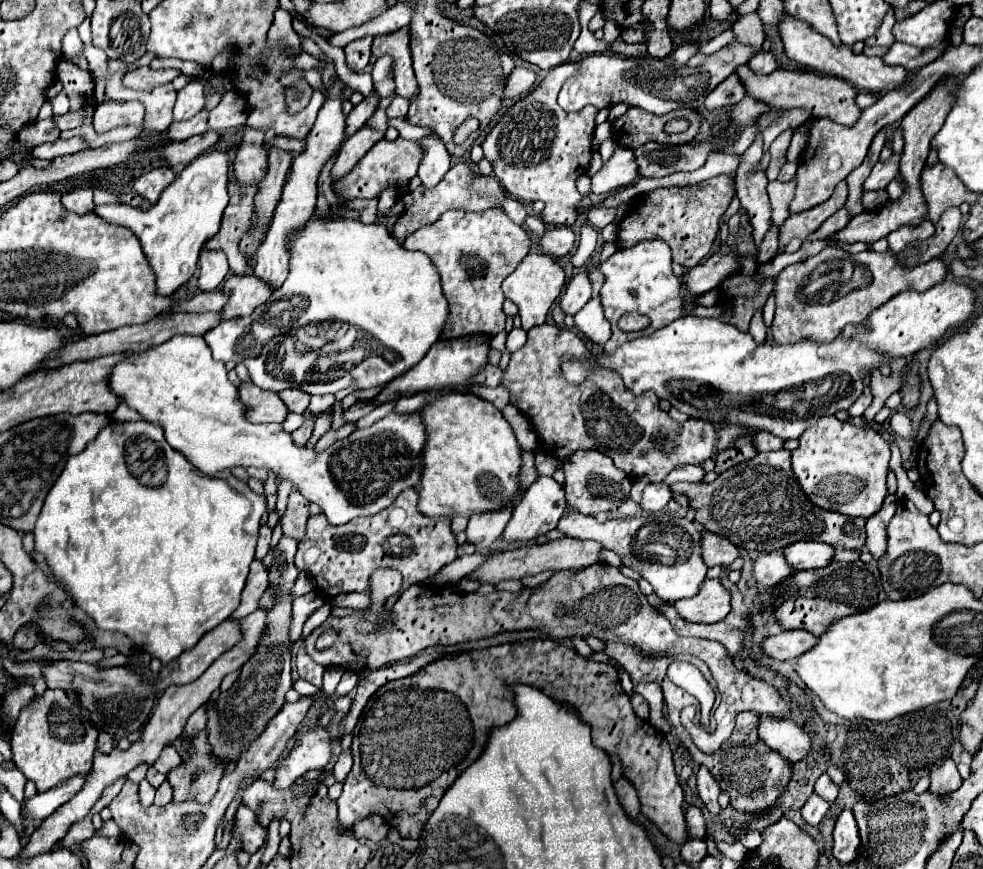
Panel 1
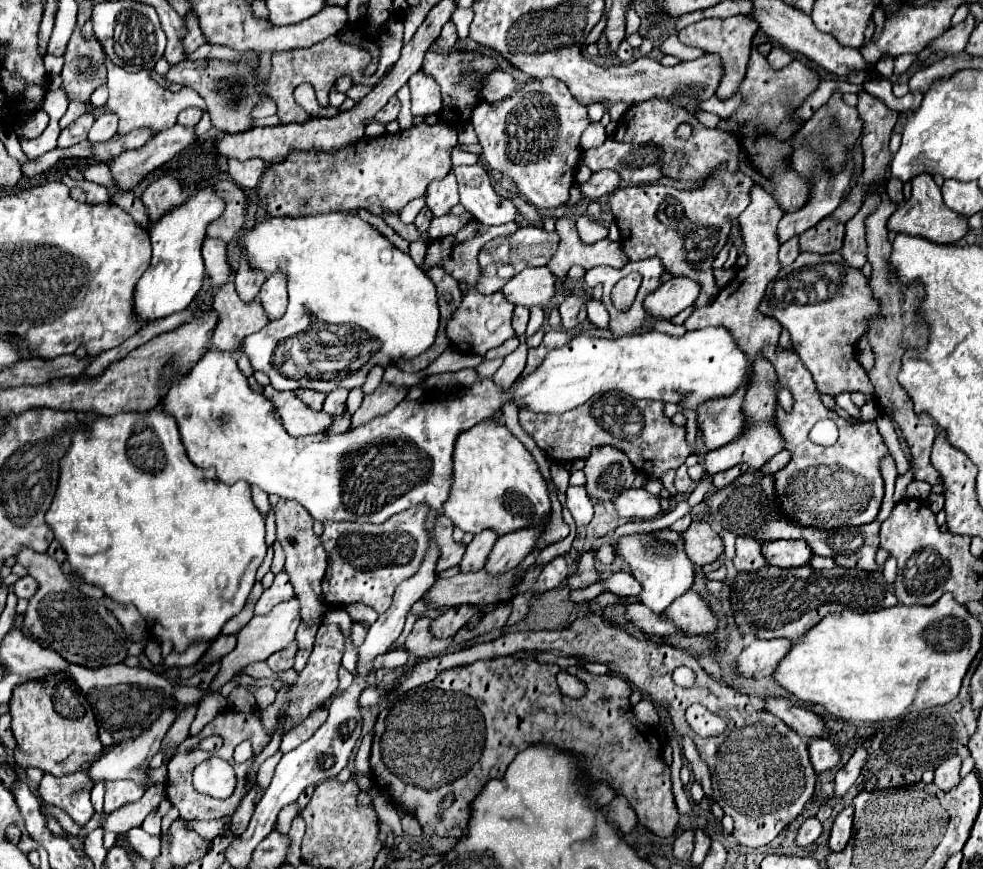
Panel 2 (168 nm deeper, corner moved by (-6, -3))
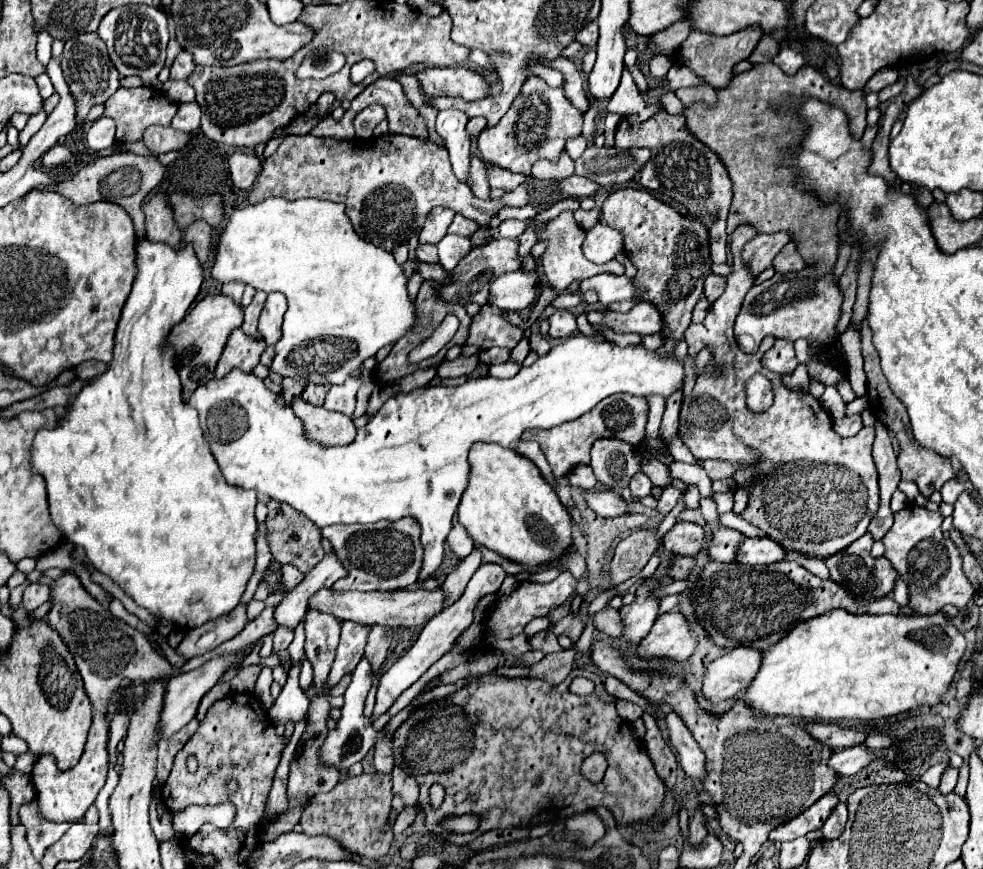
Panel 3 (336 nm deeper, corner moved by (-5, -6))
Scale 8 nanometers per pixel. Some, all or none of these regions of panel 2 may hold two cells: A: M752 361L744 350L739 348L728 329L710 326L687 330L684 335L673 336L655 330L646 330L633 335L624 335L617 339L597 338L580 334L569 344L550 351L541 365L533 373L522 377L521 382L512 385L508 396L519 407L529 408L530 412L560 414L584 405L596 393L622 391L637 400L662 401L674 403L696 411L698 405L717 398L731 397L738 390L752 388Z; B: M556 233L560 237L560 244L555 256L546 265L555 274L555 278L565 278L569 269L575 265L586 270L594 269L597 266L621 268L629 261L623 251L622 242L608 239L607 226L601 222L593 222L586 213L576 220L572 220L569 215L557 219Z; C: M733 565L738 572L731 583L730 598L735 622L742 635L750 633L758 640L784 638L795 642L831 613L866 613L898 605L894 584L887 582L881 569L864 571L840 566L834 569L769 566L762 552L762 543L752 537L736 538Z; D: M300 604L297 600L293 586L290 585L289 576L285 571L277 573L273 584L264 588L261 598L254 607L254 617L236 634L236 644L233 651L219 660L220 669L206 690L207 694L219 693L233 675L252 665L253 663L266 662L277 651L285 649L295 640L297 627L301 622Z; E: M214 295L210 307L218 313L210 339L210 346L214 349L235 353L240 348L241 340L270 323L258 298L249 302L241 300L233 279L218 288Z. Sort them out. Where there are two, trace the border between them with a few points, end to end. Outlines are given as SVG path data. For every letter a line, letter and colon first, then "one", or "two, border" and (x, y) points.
A: one
B: two, border (576, 220), (575, 227), (578, 236), (586, 244), (594, 243), (604, 237), (606, 238)
C: two, border (769, 566), (763, 566), (751, 572), (738, 572)
D: two, border (295, 598), (282, 601), (268, 613), (254, 615)
E: one

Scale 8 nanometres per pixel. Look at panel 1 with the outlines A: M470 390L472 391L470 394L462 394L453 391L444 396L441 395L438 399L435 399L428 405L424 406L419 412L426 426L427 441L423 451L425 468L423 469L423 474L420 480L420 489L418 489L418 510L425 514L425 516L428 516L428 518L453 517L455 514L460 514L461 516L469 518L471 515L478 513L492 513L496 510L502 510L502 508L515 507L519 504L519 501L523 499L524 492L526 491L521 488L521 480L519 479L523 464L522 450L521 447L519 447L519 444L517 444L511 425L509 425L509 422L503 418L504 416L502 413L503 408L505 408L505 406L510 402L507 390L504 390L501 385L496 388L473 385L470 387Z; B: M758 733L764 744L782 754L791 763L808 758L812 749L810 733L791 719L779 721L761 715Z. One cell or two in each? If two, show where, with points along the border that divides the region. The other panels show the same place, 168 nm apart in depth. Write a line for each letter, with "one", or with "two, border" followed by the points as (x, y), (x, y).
A: two, border (472, 393), (490, 401), (501, 411)
B: one

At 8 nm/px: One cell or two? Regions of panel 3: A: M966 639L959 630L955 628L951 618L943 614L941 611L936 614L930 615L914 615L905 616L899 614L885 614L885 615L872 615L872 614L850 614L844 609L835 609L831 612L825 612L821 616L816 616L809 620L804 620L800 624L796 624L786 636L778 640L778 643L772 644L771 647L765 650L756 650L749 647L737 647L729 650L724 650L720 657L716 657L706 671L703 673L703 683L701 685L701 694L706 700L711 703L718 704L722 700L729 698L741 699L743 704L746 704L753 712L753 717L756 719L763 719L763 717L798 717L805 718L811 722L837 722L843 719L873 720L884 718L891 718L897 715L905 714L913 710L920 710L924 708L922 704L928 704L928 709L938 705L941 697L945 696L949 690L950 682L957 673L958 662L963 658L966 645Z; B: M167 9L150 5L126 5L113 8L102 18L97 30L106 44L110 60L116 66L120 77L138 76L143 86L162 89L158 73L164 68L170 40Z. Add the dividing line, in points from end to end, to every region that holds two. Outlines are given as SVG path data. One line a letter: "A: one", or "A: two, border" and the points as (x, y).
A: two, border (762, 651), (759, 668), (740, 697)
B: one

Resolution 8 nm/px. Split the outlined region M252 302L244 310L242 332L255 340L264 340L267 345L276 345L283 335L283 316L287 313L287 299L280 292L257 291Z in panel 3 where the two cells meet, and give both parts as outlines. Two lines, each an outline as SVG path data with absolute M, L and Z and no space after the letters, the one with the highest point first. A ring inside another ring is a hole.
M257 291L253 297L252 302L244 310L244 323L242 324L242 332L246 333L246 336L251 336L252 339L261 340L258 333L259 316L264 309L267 293L264 291Z
M280 292L267 293L259 316L258 333L267 345L276 345L283 335L283 316L287 313L287 299Z

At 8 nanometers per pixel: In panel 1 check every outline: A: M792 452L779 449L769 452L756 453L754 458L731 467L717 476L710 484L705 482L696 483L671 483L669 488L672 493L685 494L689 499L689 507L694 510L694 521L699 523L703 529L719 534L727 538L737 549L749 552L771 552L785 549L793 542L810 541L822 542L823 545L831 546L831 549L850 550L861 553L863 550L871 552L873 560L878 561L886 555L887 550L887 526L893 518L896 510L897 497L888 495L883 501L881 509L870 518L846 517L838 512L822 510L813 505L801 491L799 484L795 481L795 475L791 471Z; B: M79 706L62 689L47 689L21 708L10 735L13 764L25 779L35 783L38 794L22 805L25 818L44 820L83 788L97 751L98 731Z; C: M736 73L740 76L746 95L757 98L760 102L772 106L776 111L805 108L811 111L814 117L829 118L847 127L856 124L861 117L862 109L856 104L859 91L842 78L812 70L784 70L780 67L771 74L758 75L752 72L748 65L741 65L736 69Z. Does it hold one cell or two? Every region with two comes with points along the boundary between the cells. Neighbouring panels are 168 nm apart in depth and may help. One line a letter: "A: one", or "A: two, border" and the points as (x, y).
A: two, border (866, 518), (866, 534), (864, 549)
B: two, border (88, 774), (76, 773), (38, 793)
C: one

